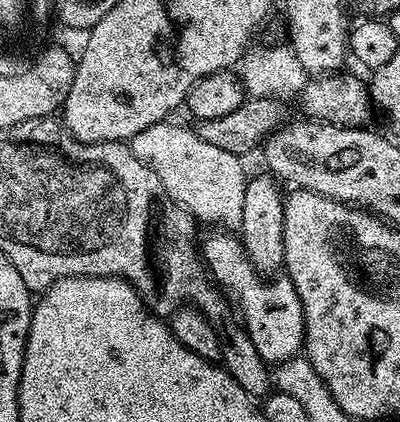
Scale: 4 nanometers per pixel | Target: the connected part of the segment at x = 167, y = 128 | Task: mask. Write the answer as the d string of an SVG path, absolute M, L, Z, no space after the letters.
M161 122L146 126L130 141L132 152L142 163L158 174L167 199L179 206L197 221L210 220L214 226L228 230L239 229L242 220L242 205L245 201L245 186L248 173L241 157L230 154L210 142L198 138L191 128L183 128L173 122Z

